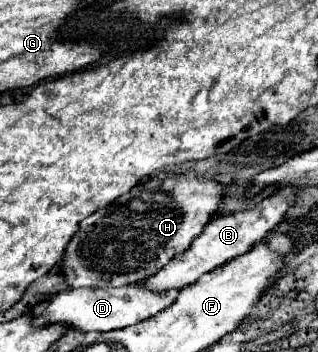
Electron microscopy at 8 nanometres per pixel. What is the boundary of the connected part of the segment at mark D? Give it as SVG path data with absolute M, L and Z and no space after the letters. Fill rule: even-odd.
M128 284L122 288L70 288L66 292L56 294L46 302L42 312L34 314L34 326L50 326L50 324L64 324L68 328L76 328L80 332L110 332L128 328L144 318L150 318L170 306L176 298L178 290L168 290L162 294L154 294L142 284Z

